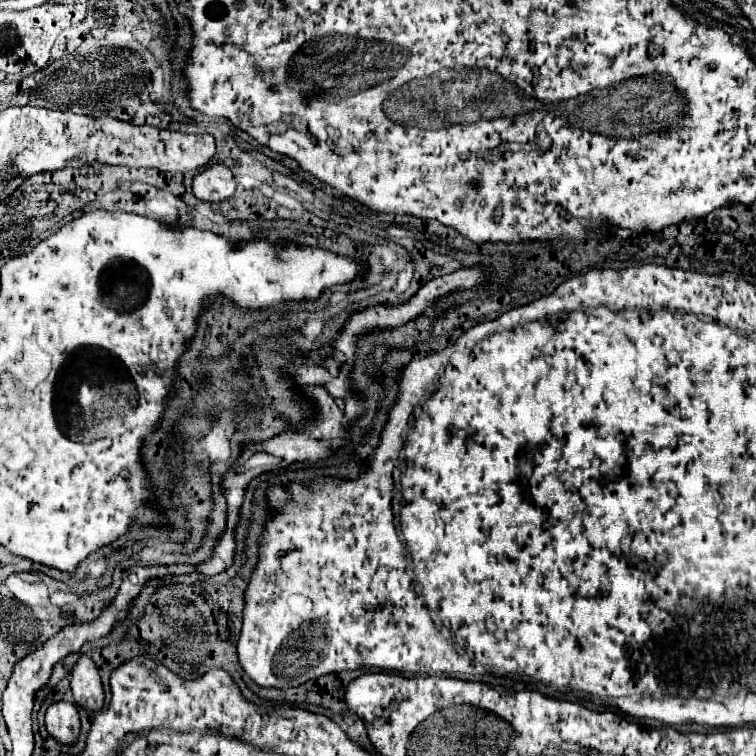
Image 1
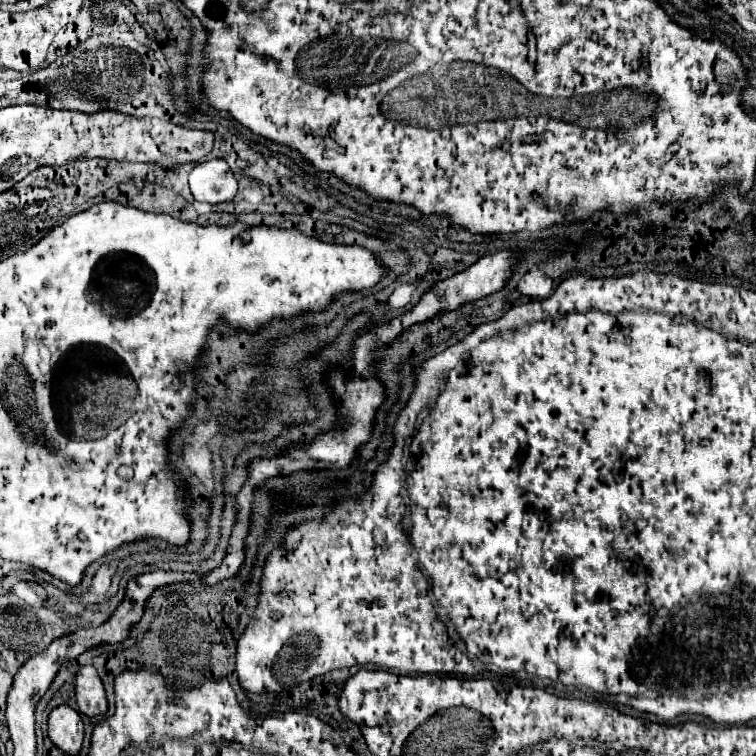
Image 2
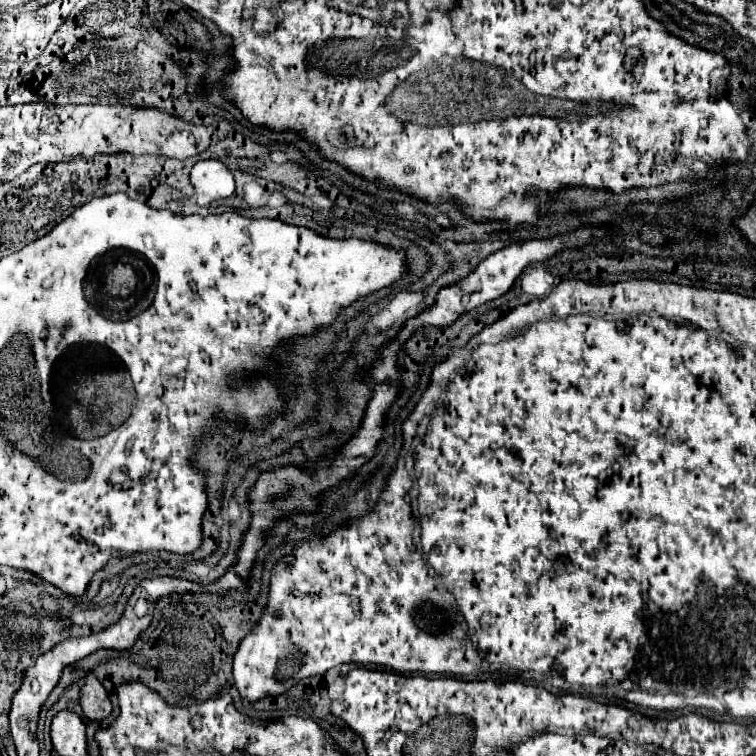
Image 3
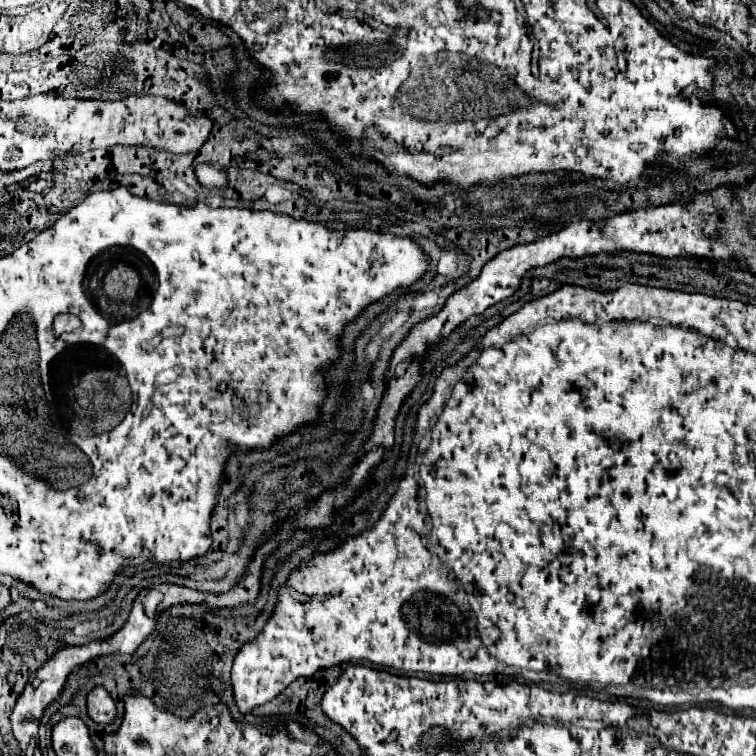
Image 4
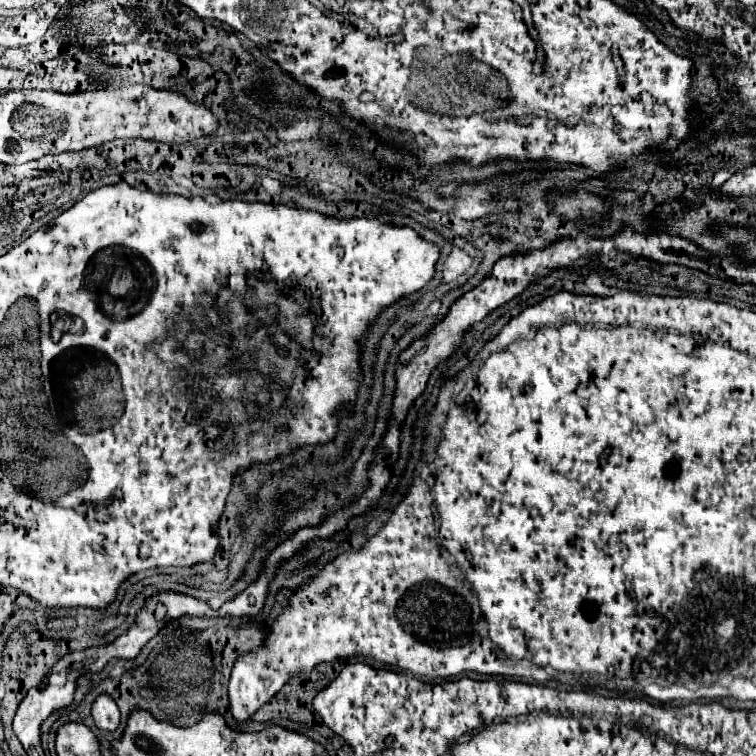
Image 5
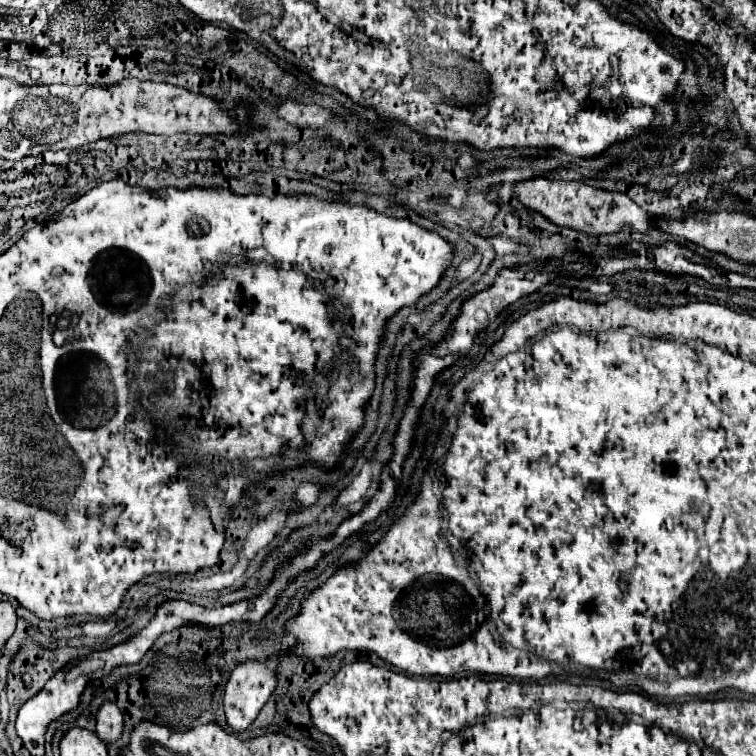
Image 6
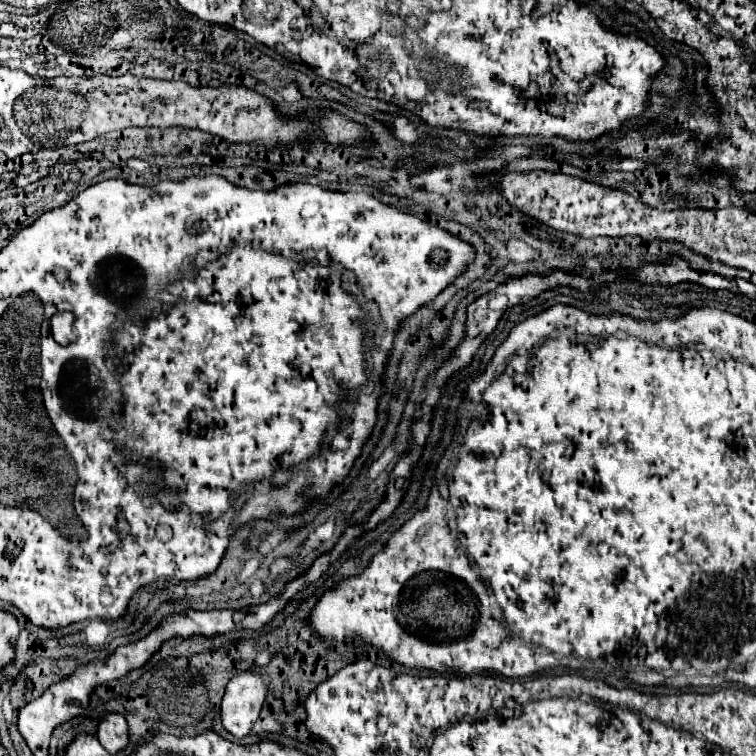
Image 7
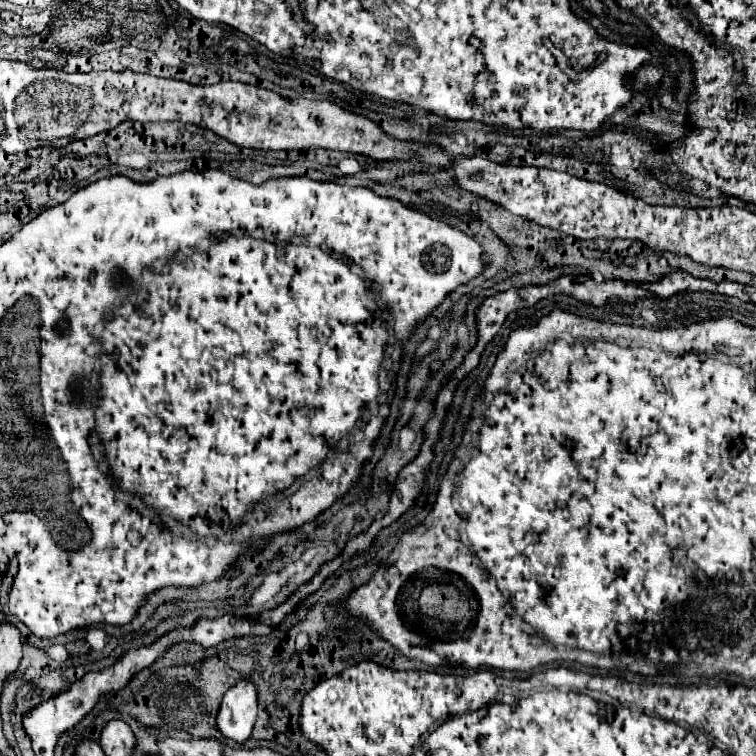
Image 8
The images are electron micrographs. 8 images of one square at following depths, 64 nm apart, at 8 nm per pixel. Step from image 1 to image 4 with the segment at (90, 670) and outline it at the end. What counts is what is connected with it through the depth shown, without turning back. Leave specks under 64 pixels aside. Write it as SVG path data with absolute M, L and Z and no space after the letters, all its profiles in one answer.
M100 686L88 694L88 716L98 724L110 724L116 718L116 704Z

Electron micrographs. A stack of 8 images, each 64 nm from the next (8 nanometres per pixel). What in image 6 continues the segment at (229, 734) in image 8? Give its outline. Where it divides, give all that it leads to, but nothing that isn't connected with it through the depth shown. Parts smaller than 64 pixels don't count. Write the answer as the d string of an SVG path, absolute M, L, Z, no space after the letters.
M272 660L268 664L258 664L258 662L244 662L240 664L228 684L226 684L226 694L224 694L224 714L226 714L226 724L242 734L248 730L248 726L256 720L256 714L262 710L262 706L266 704L266 700L270 698L270 694L274 692L276 688L276 666L278 666L278 660Z

